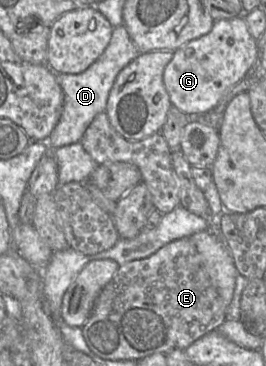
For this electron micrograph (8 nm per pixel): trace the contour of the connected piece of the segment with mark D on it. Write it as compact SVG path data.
M121 25L113 29L108 46L85 71L80 74L56 74L57 82L63 92L63 105L59 121L47 140L50 149L81 141L93 119L99 113L105 112L108 96L118 73L139 54L125 26Z

